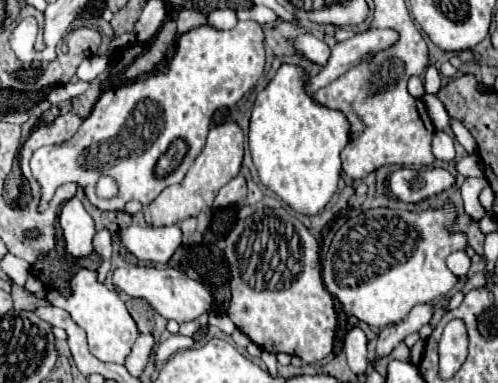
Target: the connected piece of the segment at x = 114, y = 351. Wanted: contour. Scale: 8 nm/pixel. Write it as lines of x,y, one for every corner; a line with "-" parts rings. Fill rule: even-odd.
80,268
70,280
70,296
62,296
56,288
48,290
48,302
52,306
58,306
62,310
66,310
72,320
86,330
88,334
88,346
90,352
102,360
102,362
114,362
114,364
124,364
124,358
130,352
130,346
134,344
138,330
136,330
136,322
132,320
132,316
128,314
122,298
106,288
100,280
98,280
98,272
96,270
88,270
88,268

